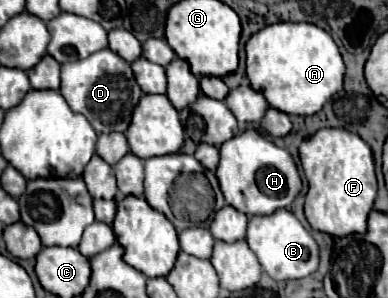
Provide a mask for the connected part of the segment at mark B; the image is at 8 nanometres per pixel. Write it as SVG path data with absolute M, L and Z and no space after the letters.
M276 210L270 216L250 216L246 242L262 268L274 280L298 280L318 268L318 246L308 230L288 210Z

